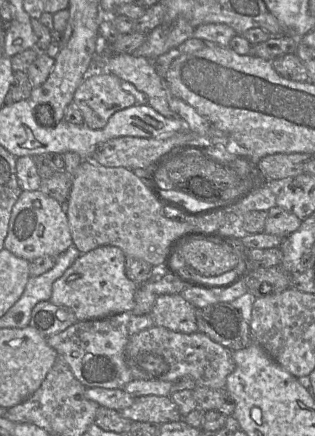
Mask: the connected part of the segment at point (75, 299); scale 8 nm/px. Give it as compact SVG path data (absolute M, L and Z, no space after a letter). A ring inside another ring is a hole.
M100 246L80 256L52 285L50 301L71 309L77 321L106 318L135 306L137 284L125 273L126 256L115 246Z

